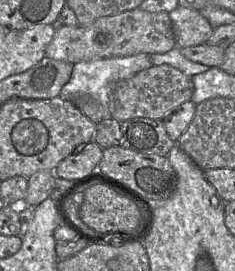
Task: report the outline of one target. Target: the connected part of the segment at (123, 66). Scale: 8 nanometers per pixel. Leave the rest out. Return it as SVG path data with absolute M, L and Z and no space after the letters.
M145 53L75 63L59 97L70 100L91 97L110 108L114 85L151 66L150 55Z

